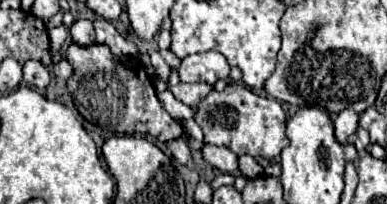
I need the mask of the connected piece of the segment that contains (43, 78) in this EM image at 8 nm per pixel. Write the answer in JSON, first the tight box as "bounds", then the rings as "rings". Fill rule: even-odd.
{"bounds":[23,61,51,89],"rings":[[[27,61],[23,65],[23,81],[29,85],[29,87],[37,87],[37,89],[43,89],[49,85],[51,81],[51,75],[47,71],[47,67],[41,63],[41,61]]]}

